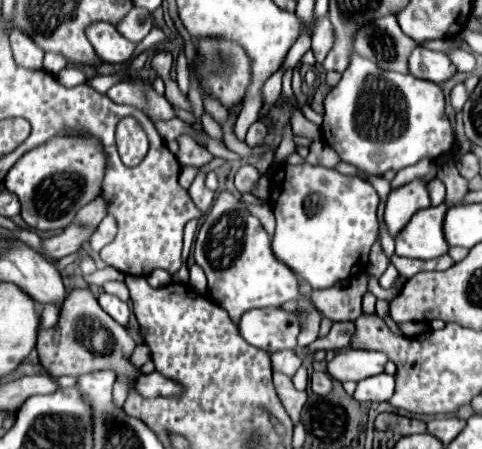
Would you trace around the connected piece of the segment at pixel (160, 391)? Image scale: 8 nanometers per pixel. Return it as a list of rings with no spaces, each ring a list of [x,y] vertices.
[[[150,373],[150,375],[138,375],[134,381],[134,389],[138,395],[150,399],[150,397],[160,397],[160,395],[180,395],[182,387],[178,383],[172,383],[170,379],[160,377],[160,373]]]

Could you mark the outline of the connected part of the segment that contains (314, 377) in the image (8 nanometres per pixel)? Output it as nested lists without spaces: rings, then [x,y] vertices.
[[[312,373],[310,375],[310,389],[316,395],[328,395],[328,391],[332,389],[332,379],[328,373]]]

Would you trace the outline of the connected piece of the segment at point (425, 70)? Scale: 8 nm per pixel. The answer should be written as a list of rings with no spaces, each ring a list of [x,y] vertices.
[[[417,46],[410,55],[410,73],[418,79],[428,79],[440,85],[456,73],[456,67],[446,53]]]

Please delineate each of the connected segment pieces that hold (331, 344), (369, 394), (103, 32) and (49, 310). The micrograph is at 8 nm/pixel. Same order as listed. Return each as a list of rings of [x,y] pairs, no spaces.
[[[348,321],[348,323],[334,323],[332,329],[330,329],[330,333],[328,333],[326,337],[320,337],[320,339],[316,339],[314,343],[310,343],[310,345],[304,349],[302,355],[310,355],[310,353],[314,353],[314,351],[318,351],[318,349],[328,351],[328,349],[348,347],[352,335],[354,335],[354,323],[352,323],[352,321]]]
[[[380,373],[358,383],[354,391],[356,401],[388,401],[394,393],[394,377]]]
[[[104,21],[92,23],[86,29],[86,37],[96,49],[96,53],[110,63],[124,63],[136,49],[136,43],[124,39],[118,31],[110,31],[110,25]]]
[[[54,303],[52,305],[44,305],[42,307],[42,323],[40,323],[40,329],[48,329],[56,321],[58,321],[58,307]]]

